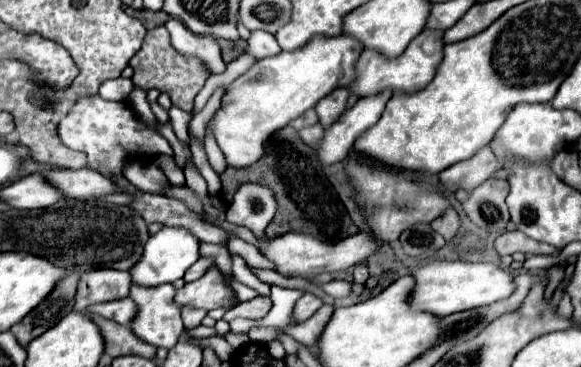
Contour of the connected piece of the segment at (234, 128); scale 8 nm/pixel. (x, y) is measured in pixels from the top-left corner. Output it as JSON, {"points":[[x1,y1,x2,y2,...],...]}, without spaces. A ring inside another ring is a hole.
{"points":[[337,36,333,40,317,38,297,52,281,52,273,58,255,62,241,74,221,98,221,108,209,120,207,128,217,140,227,166,247,168,265,154,265,144,273,132,285,128,293,118,313,108,321,96,333,88,347,86,353,80,353,60,363,52,353,38]]}

